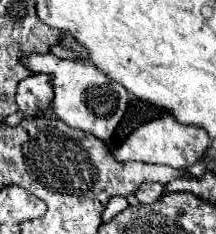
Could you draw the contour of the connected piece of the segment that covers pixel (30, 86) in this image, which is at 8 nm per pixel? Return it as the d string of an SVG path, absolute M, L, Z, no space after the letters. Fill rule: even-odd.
M29 76L17 86L17 104L19 110L27 112L27 116L35 116L37 112L47 114L51 98L53 90L47 76Z

